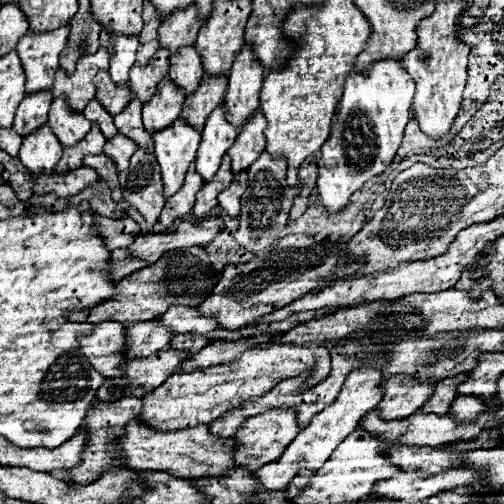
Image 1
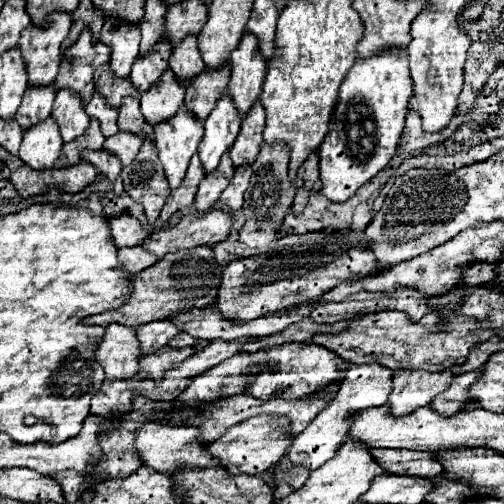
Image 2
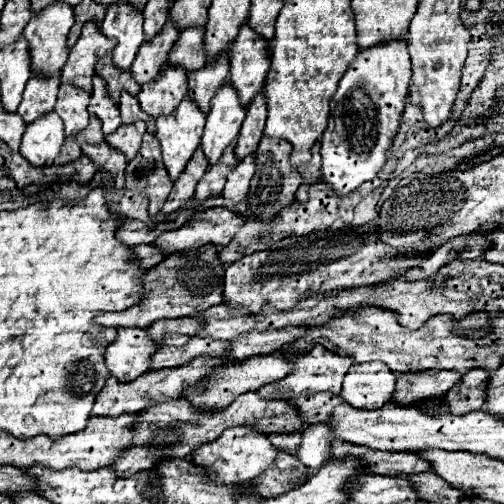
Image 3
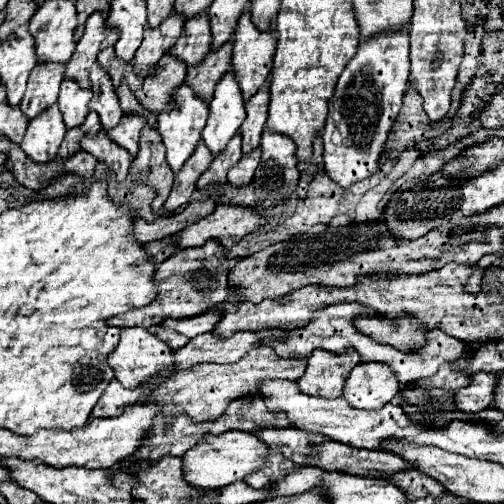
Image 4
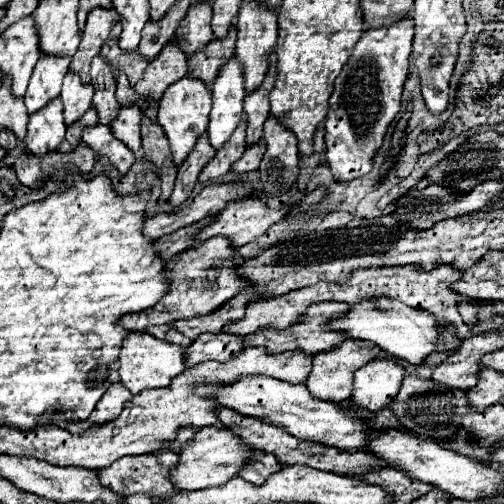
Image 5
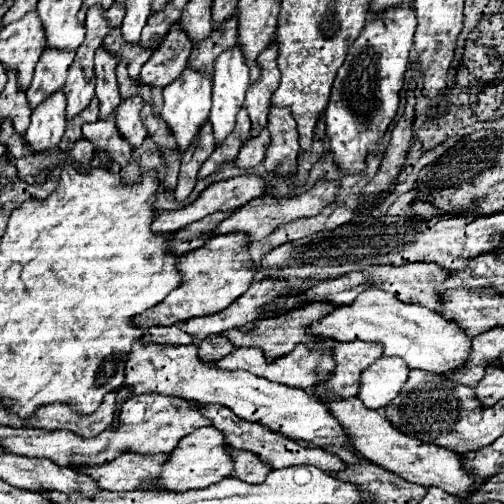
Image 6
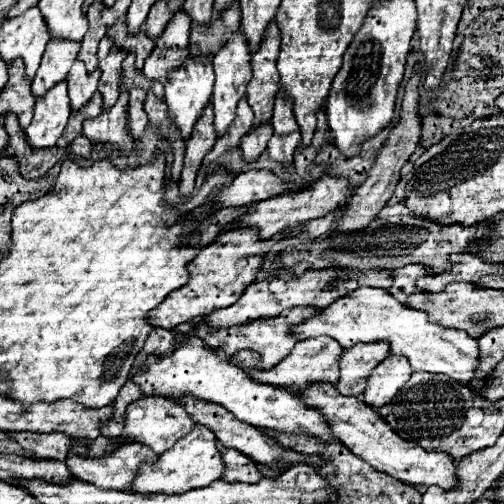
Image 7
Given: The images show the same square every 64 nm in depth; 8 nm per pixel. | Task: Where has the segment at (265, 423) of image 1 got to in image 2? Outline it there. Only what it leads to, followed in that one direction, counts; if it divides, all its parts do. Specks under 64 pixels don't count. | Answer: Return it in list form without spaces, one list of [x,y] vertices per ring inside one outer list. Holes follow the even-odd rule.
[[[256,416],[244,420],[228,428],[216,442],[208,444],[208,454],[218,458],[220,466],[226,468],[230,476],[238,476],[238,474],[260,476],[270,466],[276,466],[280,458],[286,454],[288,444],[292,442],[292,436],[286,432],[288,426],[290,422],[286,418],[276,418],[276,416]]]

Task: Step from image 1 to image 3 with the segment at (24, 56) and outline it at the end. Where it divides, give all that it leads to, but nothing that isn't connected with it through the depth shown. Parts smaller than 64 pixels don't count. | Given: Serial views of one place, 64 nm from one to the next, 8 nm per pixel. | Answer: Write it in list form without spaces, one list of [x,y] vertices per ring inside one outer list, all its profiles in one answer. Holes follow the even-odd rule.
[[[54,2],[32,16],[28,28],[24,28],[24,36],[30,44],[32,72],[52,76],[62,70],[70,52],[66,40],[72,26],[74,12],[64,2]]]

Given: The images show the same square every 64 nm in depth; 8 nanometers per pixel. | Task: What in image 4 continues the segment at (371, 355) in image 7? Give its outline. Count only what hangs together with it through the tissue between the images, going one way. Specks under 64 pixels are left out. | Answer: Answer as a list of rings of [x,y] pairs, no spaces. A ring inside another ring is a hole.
[[[348,348],[344,354],[316,350],[308,358],[308,368],[296,384],[310,396],[340,398],[350,370],[360,362],[360,354],[354,348]]]

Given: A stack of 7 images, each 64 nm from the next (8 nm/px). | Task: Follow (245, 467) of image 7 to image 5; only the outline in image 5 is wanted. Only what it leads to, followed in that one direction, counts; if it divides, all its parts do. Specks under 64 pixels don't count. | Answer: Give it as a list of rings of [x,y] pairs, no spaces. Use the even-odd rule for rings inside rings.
[[[250,451],[246,456],[246,466],[238,472],[240,478],[260,486],[268,476],[283,468],[273,454],[260,451]]]

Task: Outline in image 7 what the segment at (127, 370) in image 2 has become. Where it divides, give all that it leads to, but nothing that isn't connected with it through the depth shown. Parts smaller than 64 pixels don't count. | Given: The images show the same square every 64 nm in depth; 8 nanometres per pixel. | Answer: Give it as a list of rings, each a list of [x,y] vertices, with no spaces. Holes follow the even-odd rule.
[[[184,344],[162,358],[150,356],[148,368],[138,372],[132,380],[136,380],[140,388],[144,388],[146,396],[178,398],[182,394],[192,394],[194,398],[224,406],[238,420],[256,428],[268,428],[278,432],[304,432],[318,438],[332,436],[320,412],[316,412],[314,408],[306,408],[294,392],[286,388],[272,388],[270,384],[258,384],[240,366],[230,364],[226,356],[216,356],[216,352],[210,352],[206,346]]]

